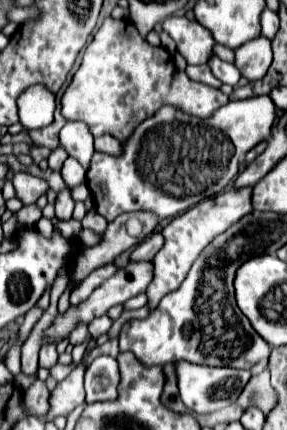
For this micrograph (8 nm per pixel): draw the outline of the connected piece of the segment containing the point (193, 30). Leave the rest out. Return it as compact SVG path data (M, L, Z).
M170 16L164 20L162 28L172 36L178 52L188 64L206 64L208 56L212 56L214 38L198 22L192 22L184 16Z

